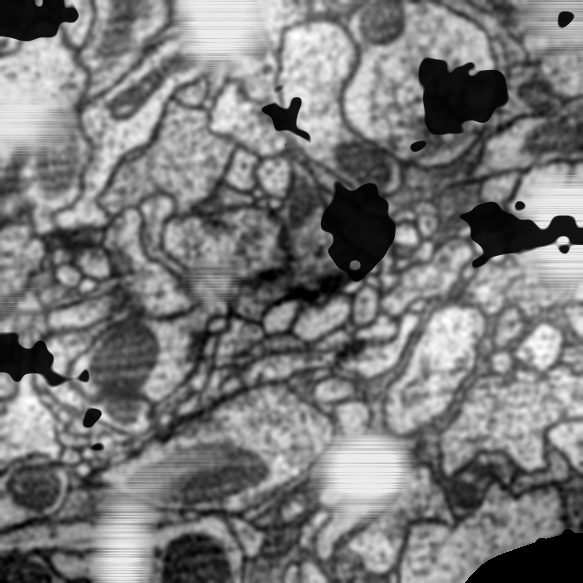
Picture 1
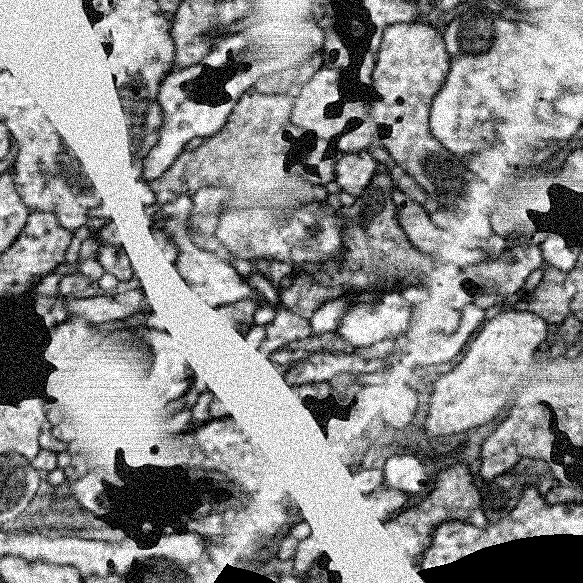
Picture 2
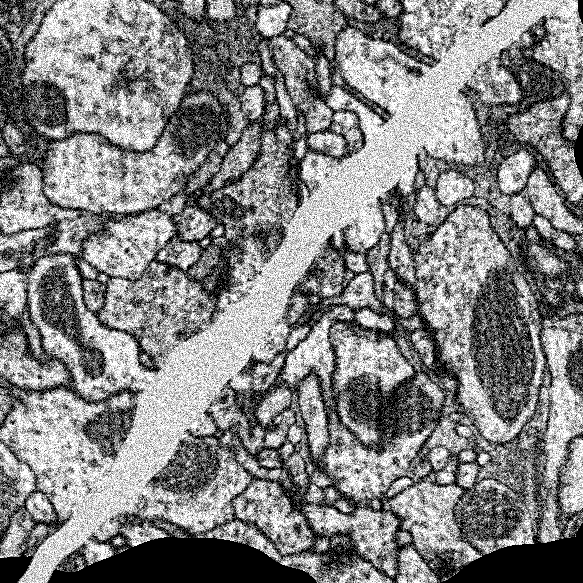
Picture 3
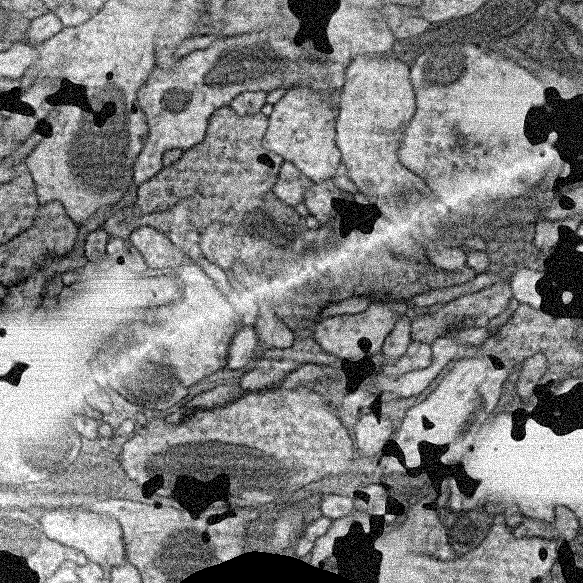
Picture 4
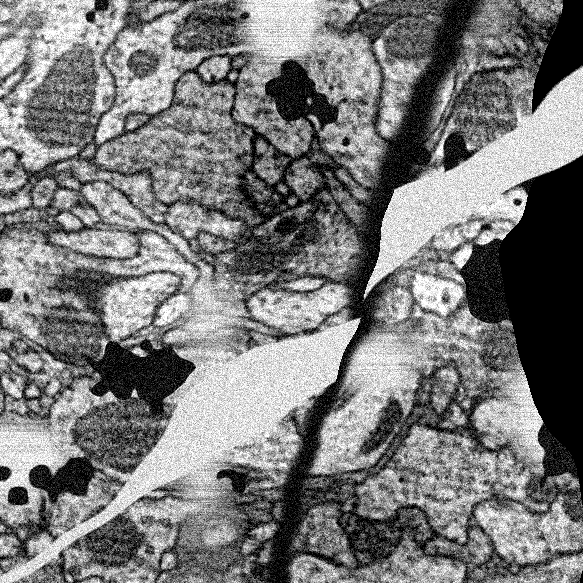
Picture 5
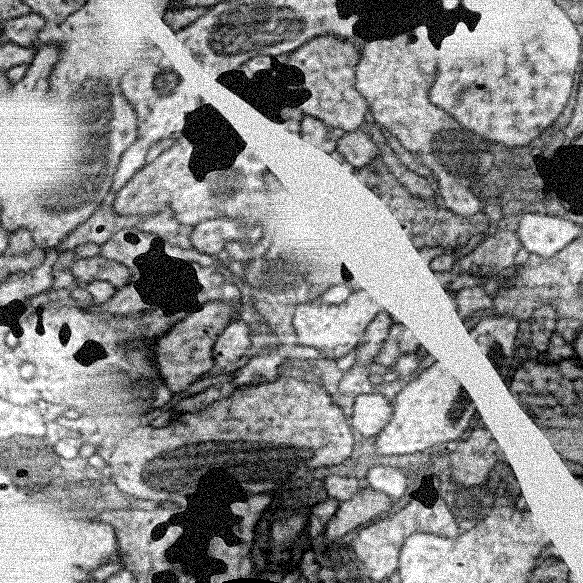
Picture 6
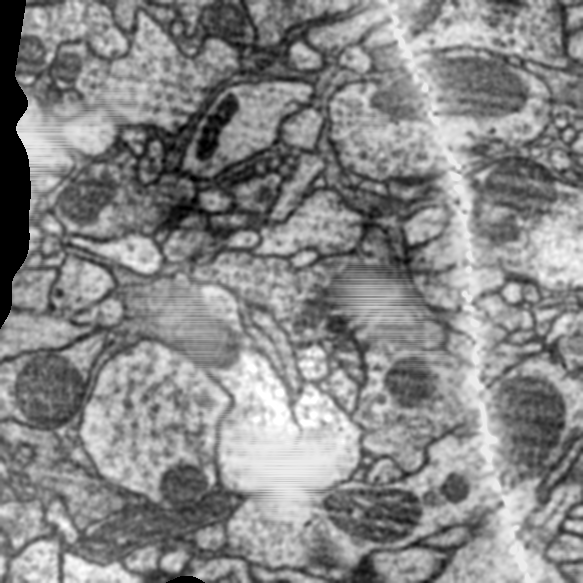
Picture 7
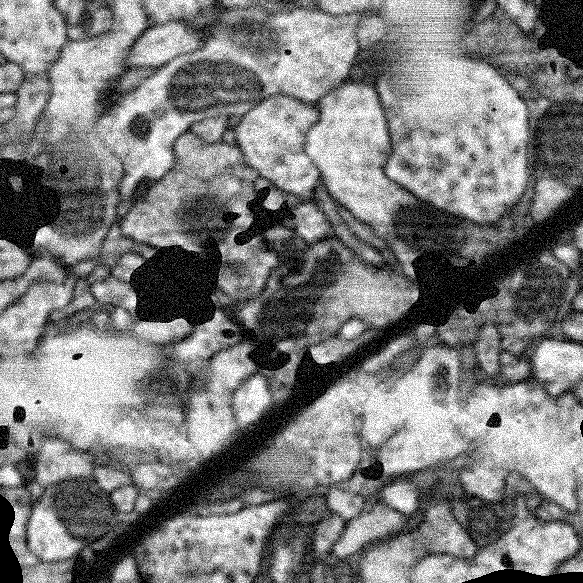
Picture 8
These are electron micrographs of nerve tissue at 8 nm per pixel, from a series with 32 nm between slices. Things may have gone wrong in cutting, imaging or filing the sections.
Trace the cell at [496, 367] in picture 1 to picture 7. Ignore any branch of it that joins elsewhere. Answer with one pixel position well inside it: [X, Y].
[136, 137]

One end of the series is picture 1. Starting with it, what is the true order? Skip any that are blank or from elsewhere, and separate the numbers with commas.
1, 2, 3, 4, 5, 6, 7, 8

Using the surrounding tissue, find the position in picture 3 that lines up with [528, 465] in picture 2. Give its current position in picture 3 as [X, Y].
[509, 59]

